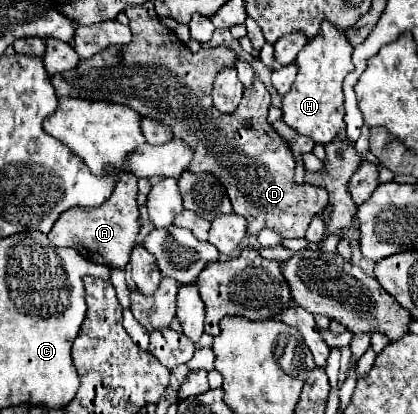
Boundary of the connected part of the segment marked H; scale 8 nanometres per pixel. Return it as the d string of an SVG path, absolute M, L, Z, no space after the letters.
M323 23L317 37L307 41L307 45L297 55L295 63L299 67L299 73L291 91L283 97L281 119L299 135L311 137L313 143L327 145L337 137L339 131L345 129L343 79L347 77L347 73L355 69L351 61L351 53L353 53L353 47L345 39L345 35L339 33L331 23Z

